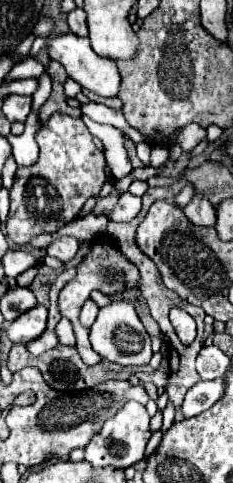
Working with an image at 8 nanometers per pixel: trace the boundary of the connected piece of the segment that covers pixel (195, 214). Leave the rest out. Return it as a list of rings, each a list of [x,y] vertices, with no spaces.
[[[195,194],[191,202],[183,208],[187,218],[191,218],[193,224],[199,226],[213,226],[215,224],[215,208],[211,206],[209,198],[205,194]]]

